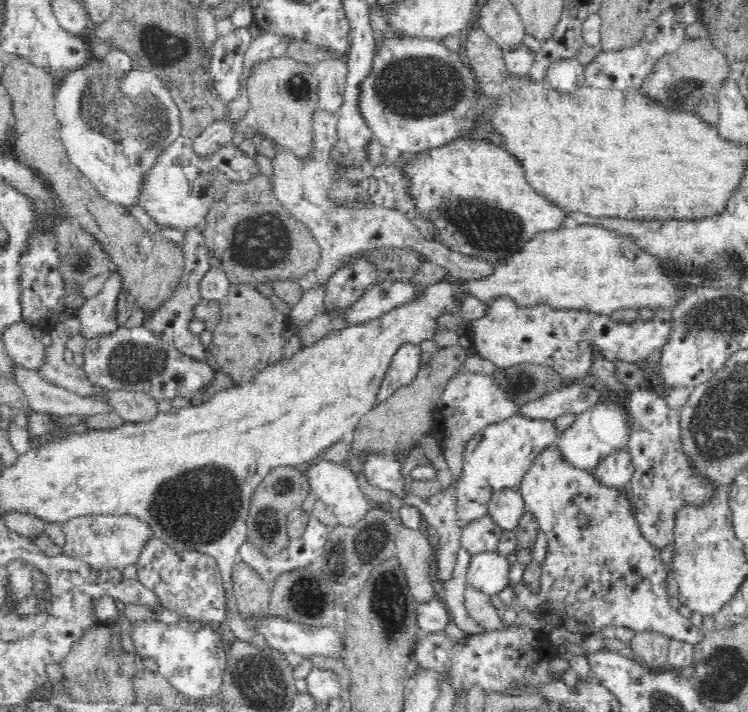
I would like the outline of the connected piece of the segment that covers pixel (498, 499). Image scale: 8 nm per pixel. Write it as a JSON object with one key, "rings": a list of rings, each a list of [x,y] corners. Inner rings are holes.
{"rings":[[[508,487],[491,494],[487,514],[504,531],[512,531],[525,511],[525,502],[518,489]]]}

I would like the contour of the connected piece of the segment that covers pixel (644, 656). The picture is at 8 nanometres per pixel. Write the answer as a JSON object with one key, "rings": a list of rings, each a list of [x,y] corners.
{"rings":[[[640,632],[632,636],[630,648],[632,648],[635,662],[640,662],[644,669],[656,670],[668,668],[668,648],[670,639],[659,633]]]}

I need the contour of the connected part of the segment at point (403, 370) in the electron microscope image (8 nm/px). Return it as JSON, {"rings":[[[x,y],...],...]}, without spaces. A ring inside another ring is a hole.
{"rings":[[[404,341],[395,350],[376,393],[376,404],[384,402],[399,386],[408,384],[416,376],[421,363],[420,351],[420,345],[410,341]]]}

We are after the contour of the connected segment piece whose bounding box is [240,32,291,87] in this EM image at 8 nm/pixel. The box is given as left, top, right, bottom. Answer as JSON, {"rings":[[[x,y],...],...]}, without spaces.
{"rings":[[[262,32],[255,40],[251,40],[243,58],[243,75],[241,76],[241,86],[244,87],[254,68],[262,62],[272,58],[286,55],[286,48],[291,39],[278,35]]]}

